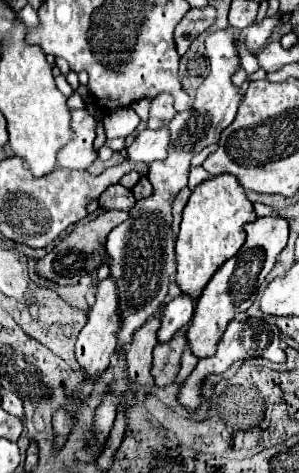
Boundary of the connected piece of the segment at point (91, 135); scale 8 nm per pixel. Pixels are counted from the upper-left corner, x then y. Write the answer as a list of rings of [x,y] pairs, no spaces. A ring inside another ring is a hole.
[[[84,108],[70,112],[70,128],[74,132],[74,140],[70,140],[60,152],[58,152],[58,166],[60,168],[74,168],[74,170],[86,170],[90,164],[98,158],[94,150],[94,138],[96,138],[96,120],[90,116]]]

